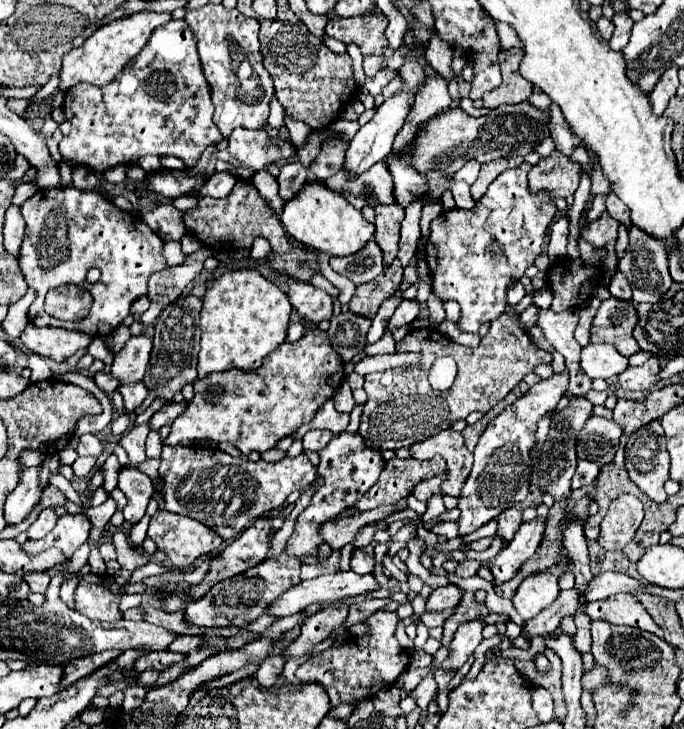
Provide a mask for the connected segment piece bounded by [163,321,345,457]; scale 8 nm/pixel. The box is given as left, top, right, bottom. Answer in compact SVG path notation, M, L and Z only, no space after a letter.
M301 321L305 335L295 343L281 343L259 369L243 371L229 369L209 373L193 383L195 397L187 409L171 425L167 445L183 441L229 441L245 457L251 451L269 451L279 439L293 435L301 425L313 421L321 405L333 399L335 391L345 381L345 363L329 345L327 331L321 331L313 321Z

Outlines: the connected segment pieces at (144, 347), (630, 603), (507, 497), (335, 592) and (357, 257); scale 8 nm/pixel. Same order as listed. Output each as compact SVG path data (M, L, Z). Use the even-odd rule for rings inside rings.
M135 335L131 337L119 353L115 353L113 365L111 365L111 375L125 383L141 381L149 363L149 353L151 353L151 339L147 335Z
M619 593L601 601L591 601L587 603L585 613L591 619L603 619L615 625L631 625L631 627L651 631L657 637L663 637L661 627L653 621L653 617L631 593Z
M555 373L543 383L533 385L525 395L521 395L515 403L507 405L493 421L489 421L473 451L475 463L471 475L461 489L461 499L459 499L461 517L457 521L461 537L477 531L481 525L489 523L505 509L519 507L519 503L527 497L531 485L531 473L533 473L531 449L537 441L535 439L537 423L541 417L549 415L557 407L561 395L567 391L567 383L569 383L567 373L563 375Z
M351 569L337 573L337 575L323 575L317 579L307 579L301 585L289 589L287 593L279 595L271 603L271 615L285 617L293 615L311 603L331 603L343 597L353 597L361 593L371 593L377 589L375 577L369 575L357 575Z
M371 239L361 251L351 257L331 257L329 265L339 275L345 275L355 285L361 285L375 279L383 271L383 253L379 245Z

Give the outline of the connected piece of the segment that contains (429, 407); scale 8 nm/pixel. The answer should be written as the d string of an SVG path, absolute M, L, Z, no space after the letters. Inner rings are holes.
M505 311L495 321L495 327L489 329L487 337L491 337L491 343L479 343L473 349L473 347L465 347L465 345L449 341L437 329L425 327L425 329L411 329L401 341L397 341L397 351L399 353L403 353L403 351L415 351L415 353L423 355L423 361L421 361L421 365L417 369L389 369L389 371L383 371L383 373L369 373L369 375L365 375L363 389L367 393L367 403L363 407L361 427L359 427L359 435L365 439L365 443L371 449L411 447L413 443L425 441L425 439L437 435L439 431L449 429L455 421L465 419L473 411L487 413L493 405L497 405L537 365L551 365L553 363L553 355L551 353L547 353L547 351L543 351L543 349L539 349L539 347L535 347L531 343L531 339L527 337L527 333L521 327L519 313L515 313L515 311ZM443 355L449 355L449 357L455 359L459 373L457 373L457 379L455 379L453 387L449 391L439 393L439 391L431 389L431 385L427 381L427 375L429 375L429 369L431 369L433 361L437 357L443 357Z

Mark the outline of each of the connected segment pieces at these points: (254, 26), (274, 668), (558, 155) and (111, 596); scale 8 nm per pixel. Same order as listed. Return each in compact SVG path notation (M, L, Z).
M213 3L187 11L185 21L197 39L199 59L211 87L211 101L215 105L215 121L219 121L217 125L223 135L227 137L235 127L265 129L273 99L273 79L263 67L259 21L243 17L237 9L225 9L223 5Z
M281 653L268 657L252 677L264 687L272 687L276 684L279 676L282 674L285 662L285 658Z
M553 151L549 157L543 157L537 165L531 167L529 171L529 187L533 191L541 191L541 189L549 189L549 193L553 197L569 197L575 193L575 189L579 187L581 181L581 165L571 161L567 155L563 155L561 151Z
M81 581L75 589L75 605L77 605L75 609L89 619L109 621L109 623L121 619L121 613L117 607L119 599L115 597L115 593L111 593L107 585Z

